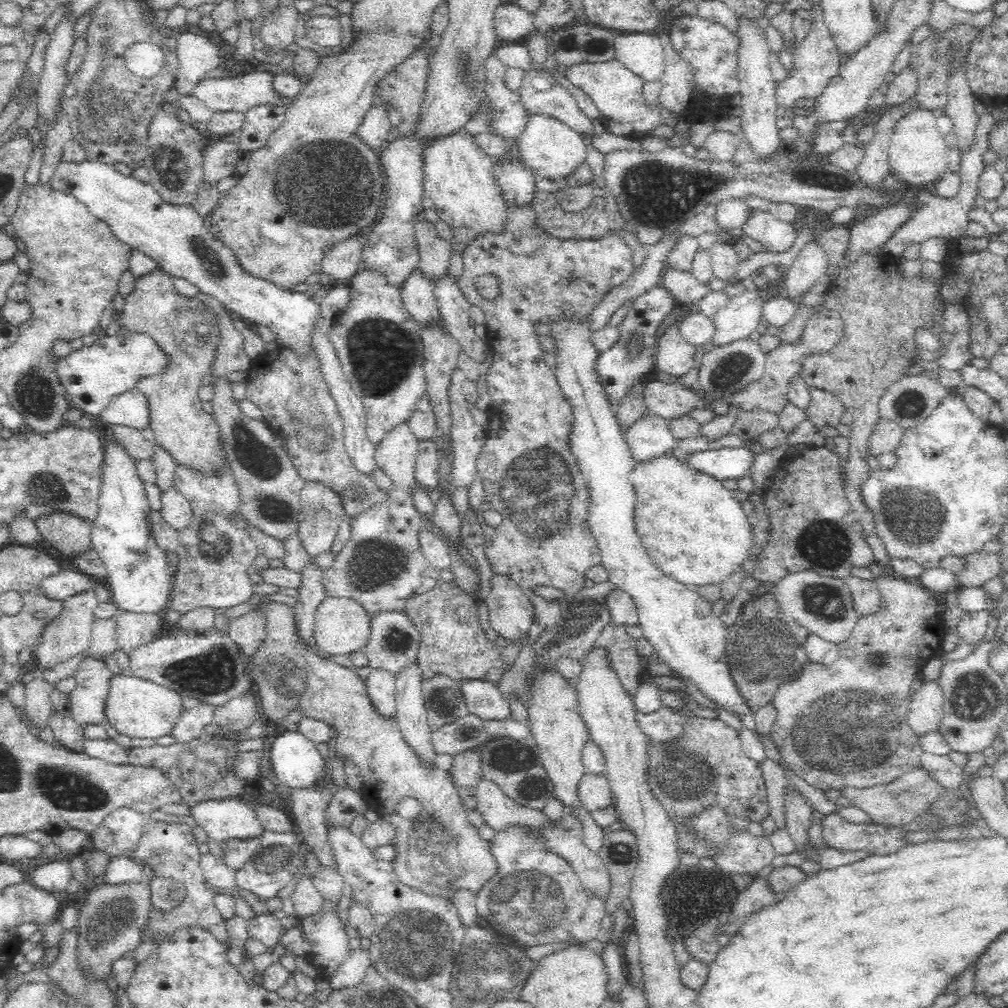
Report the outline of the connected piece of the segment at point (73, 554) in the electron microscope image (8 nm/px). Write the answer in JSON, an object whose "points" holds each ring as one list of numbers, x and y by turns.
{"points":[[56,512,36,518,35,525,47,543,60,552,62,560,74,563,78,556,91,551,91,523,72,514]]}

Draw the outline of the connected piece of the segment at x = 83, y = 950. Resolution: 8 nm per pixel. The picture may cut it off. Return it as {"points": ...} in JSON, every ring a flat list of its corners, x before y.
{"points":[[152,871,147,879,141,881,104,882,102,886,88,886,86,900,82,902,78,912,75,931,77,945,75,963,85,984,108,984,114,978,112,964,124,959,142,944,142,934,147,930,148,914,153,908,150,896,150,882,157,878]]}

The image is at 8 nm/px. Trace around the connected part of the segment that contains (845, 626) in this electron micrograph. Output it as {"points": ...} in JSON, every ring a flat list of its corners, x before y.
{"points":[[801,571,776,582,771,593,787,617,802,628,805,627,810,634,832,644,838,645,848,640,859,622,852,596,842,579,822,577,813,571]]}

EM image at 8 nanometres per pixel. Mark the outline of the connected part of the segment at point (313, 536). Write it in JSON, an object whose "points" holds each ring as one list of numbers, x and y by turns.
{"points":[[312,481,305,483,299,492,301,500,301,515,298,520,298,535,306,547,309,556,318,557,321,553,330,552,340,525,346,518,349,518,346,509,344,509,344,501,340,497,338,491,334,491,330,485,322,483,322,481]]}

